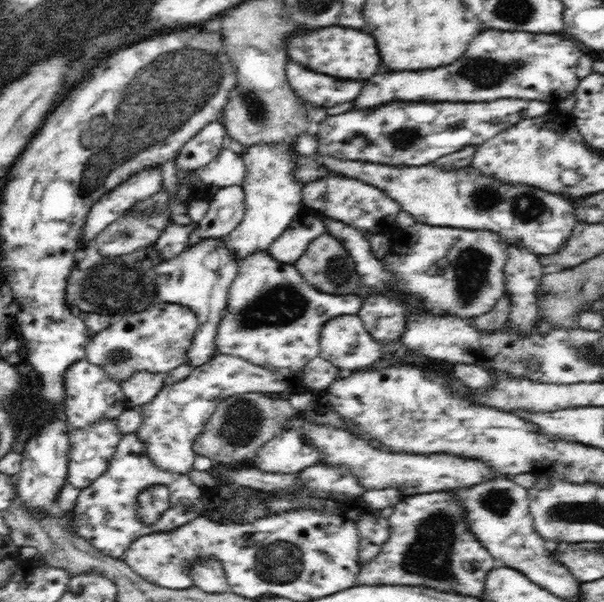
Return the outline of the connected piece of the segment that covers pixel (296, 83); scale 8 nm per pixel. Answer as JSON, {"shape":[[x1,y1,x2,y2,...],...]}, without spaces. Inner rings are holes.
{"shape":[[289,58,285,72,290,89,307,105,329,109,353,101,364,86,363,81,341,81,321,75]]}

